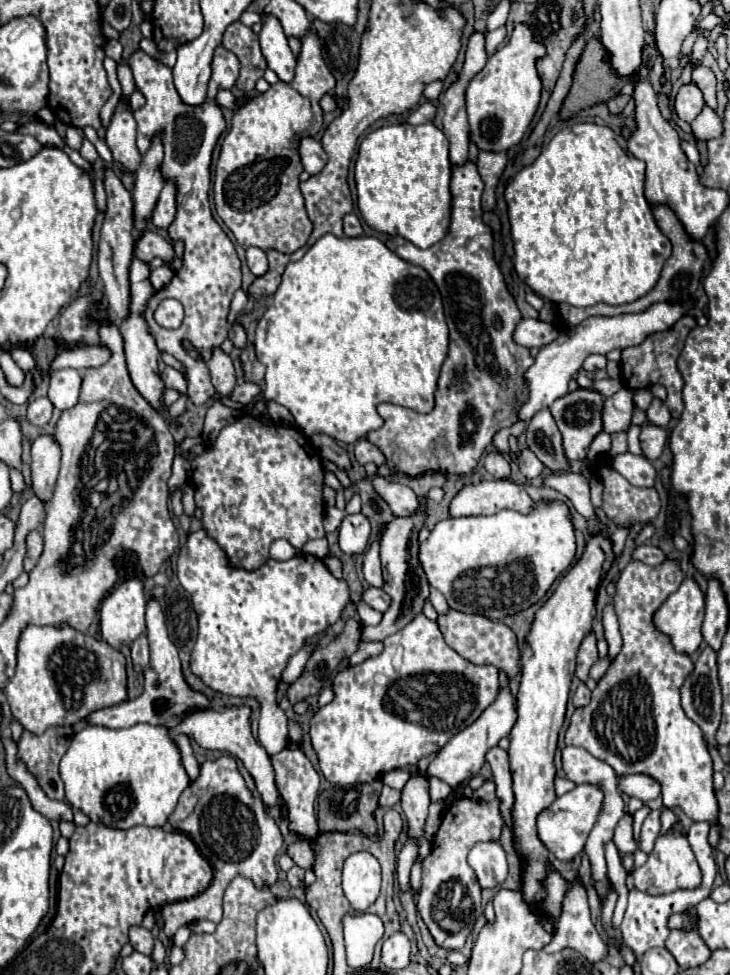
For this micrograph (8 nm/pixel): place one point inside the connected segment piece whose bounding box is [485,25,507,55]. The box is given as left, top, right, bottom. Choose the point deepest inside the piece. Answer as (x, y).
(495, 37)

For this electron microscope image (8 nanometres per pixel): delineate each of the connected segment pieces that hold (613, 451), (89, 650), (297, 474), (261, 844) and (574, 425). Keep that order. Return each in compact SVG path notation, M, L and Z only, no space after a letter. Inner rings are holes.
M619 431L611 435L611 449L593 465L593 475L603 483L603 511L605 515L617 525L617 527L633 527L635 523L649 523L651 519L657 517L657 513L661 511L661 503L659 503L659 495L657 491L651 489L643 489L643 487L633 487L621 473L617 473L611 467L613 457L617 457L619 453L627 453L627 431Z
M27 625L17 645L17 671L5 687L13 717L39 735L55 725L73 725L91 711L127 701L125 657L111 645L69 625Z
M245 413L243 417L235 419L233 423L225 425L217 439L205 447L205 451L197 457L191 459L191 481L195 485L195 505L201 509L203 513L203 529L207 531L207 535L211 539L217 541L217 545L223 549L227 561L231 567L237 567L237 569L247 569L247 571L253 571L253 569L259 569L267 559L269 559L269 545L275 541L275 539L287 539L295 549L301 549L309 539L319 539L319 537L325 537L325 529L323 529L323 513L325 513L325 503L323 503L323 461L317 453L317 449L313 447L313 443L301 433L297 431L295 427L289 427L289 425L279 425L279 423L263 423L261 419L257 417L247 417L249 413Z
M223 755L201 765L199 779L181 793L177 809L169 817L169 823L175 831L189 835L199 853L213 867L213 881L203 893L161 907L165 919L163 931L169 939L177 933L179 927L189 925L197 919L219 923L223 915L223 893L237 875L251 879L259 889L269 887L277 881L275 857L283 845L279 825L269 815L265 803L259 797L253 797L253 793L245 785L243 775L237 769L237 761L231 755Z
M577 389L555 401L549 409L563 435L563 451L569 461L585 459L595 435L601 431L603 395Z

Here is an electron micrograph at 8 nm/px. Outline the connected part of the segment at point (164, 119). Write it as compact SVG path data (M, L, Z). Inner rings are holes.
M227 49L215 51L213 61L213 75L209 81L207 99L199 107L183 105L179 101L179 95L175 93L171 69L165 65L159 65L153 57L145 55L143 51L137 51L129 59L129 67L135 77L137 89L145 95L147 103L133 111L133 117L137 121L137 147L141 153L145 153L151 145L151 139L157 131L163 131L163 145L165 145L165 161L163 161L163 177L171 179L175 177L175 183L179 185L177 193L177 217L169 225L169 237L171 239L185 239L185 253L183 253L183 267L175 273L169 285L159 289L155 297L147 303L147 323L151 325L151 333L159 345L161 351L171 353L177 361L185 367L185 379L187 379L187 395L195 405L203 405L207 399L215 395L215 389L209 381L207 365L201 359L189 357L189 353L181 347L183 339L189 339L195 347L203 351L205 357L211 357L211 349L219 347L227 335L229 335L229 303L235 293L235 289L241 287L241 261L235 253L235 247L227 233L221 229L221 225L211 215L209 205L209 185L211 185L211 153L219 139L219 135L225 129L225 119L221 109L215 105L215 95L221 89L231 89L239 77L239 59L229 53ZM167 297L177 299L183 303L185 319L179 329L163 329L155 323L153 313L159 307L159 303Z

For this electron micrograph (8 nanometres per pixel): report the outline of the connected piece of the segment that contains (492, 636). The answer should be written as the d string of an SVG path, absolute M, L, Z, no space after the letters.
M449 609L445 615L437 617L437 625L443 633L445 643L457 651L463 659L477 663L477 665L495 665L501 671L507 671L509 677L513 677L519 671L519 647L515 633L501 621L491 621L483 615L467 615L455 609Z

